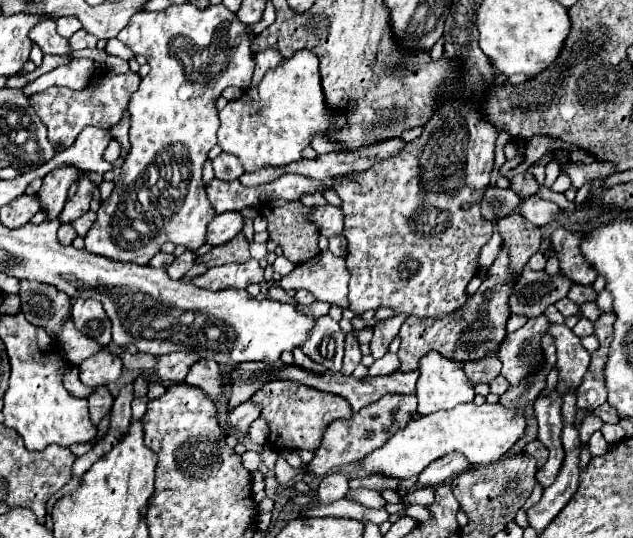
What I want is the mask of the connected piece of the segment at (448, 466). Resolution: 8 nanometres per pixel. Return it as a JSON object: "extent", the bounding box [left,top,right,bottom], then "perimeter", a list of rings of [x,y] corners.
{"extent":[418,453,472,487],"perimeter":[[[460,453],[444,455],[444,459],[436,459],[436,463],[430,463],[420,473],[418,483],[426,485],[426,487],[436,487],[436,485],[442,485],[444,481],[448,481],[468,469],[472,469],[472,465],[464,459],[464,455],[460,455]]]}

